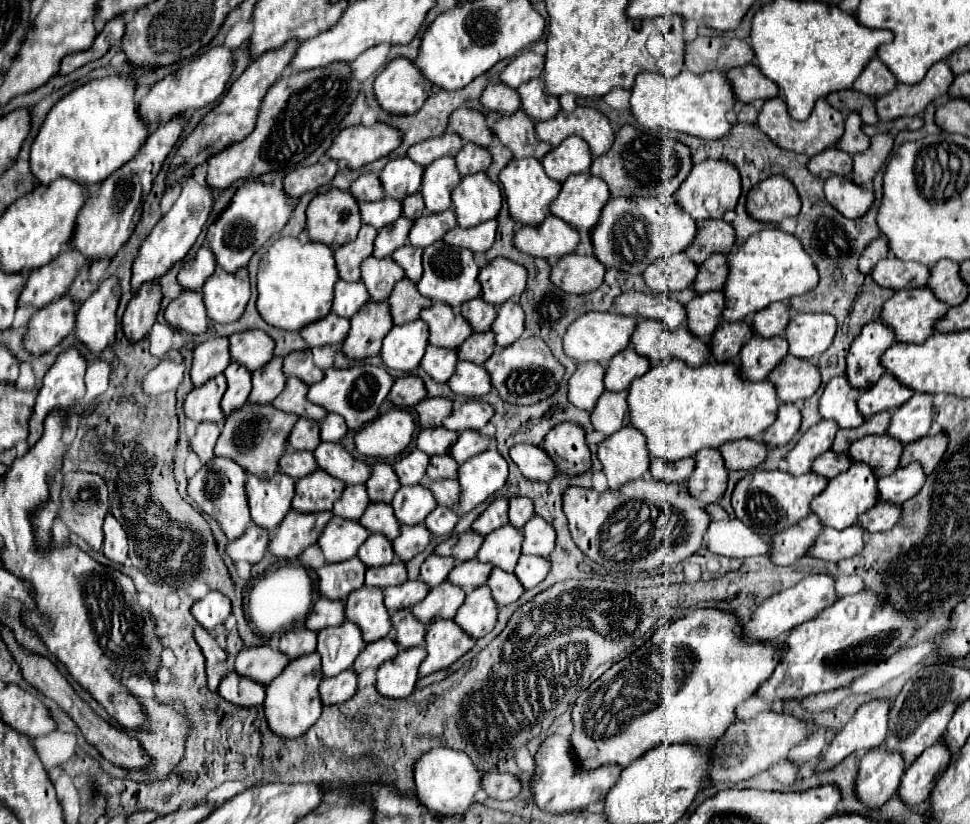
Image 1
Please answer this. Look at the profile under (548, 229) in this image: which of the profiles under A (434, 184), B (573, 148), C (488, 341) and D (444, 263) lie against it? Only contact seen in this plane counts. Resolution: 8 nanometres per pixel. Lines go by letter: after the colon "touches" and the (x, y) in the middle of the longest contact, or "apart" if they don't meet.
A: apart
B: apart
C: apart
D: apart

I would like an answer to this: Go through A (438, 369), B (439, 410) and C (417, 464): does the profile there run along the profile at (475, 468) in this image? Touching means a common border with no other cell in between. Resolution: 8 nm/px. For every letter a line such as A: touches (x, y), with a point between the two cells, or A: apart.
A: apart
B: apart
C: apart

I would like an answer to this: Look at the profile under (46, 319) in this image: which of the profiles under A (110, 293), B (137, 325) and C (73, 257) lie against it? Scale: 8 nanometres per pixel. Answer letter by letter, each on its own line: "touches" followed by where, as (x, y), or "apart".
A: touches (74, 322)
B: apart
C: touches (52, 301)

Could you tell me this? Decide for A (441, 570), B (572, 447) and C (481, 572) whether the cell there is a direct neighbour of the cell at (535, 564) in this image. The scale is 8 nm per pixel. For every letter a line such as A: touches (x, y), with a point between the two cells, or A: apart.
A: apart
B: apart
C: apart

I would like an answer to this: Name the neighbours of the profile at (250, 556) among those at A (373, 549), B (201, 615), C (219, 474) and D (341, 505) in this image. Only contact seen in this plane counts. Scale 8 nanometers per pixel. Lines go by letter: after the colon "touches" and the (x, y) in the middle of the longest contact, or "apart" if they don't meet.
A: apart
B: apart
C: touches (242, 533)
D: apart

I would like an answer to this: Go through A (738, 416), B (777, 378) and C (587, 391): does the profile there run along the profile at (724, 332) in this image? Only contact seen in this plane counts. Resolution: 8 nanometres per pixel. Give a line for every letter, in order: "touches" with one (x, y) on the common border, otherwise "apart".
A: touches (723, 362)
B: apart
C: apart

